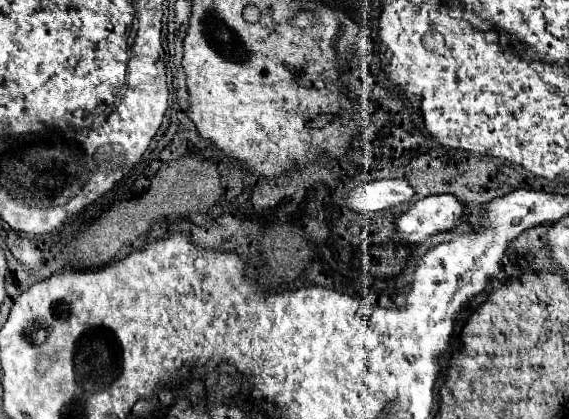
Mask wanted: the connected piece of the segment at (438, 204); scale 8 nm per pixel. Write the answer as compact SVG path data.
M451 194L425 196L395 216L395 238L407 244L423 242L431 234L455 228L463 212L463 204Z

